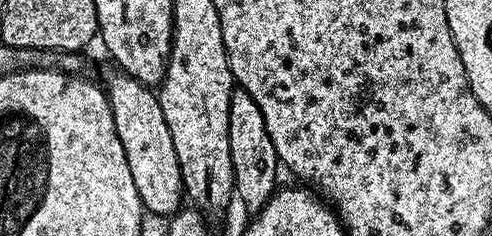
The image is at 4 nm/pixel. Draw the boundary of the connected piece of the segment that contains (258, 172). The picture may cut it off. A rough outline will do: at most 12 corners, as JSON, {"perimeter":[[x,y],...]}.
{"perimeter":[[240,87],[230,97],[234,198],[254,217],[281,164],[265,117]]}

